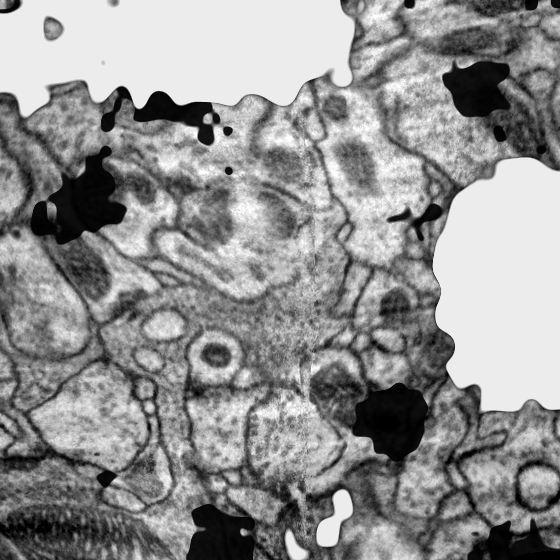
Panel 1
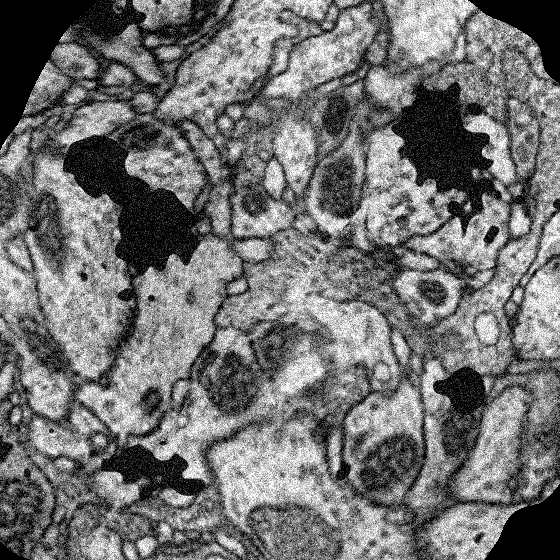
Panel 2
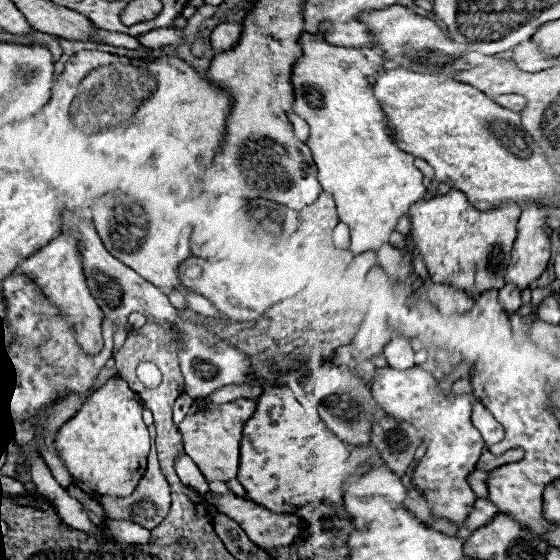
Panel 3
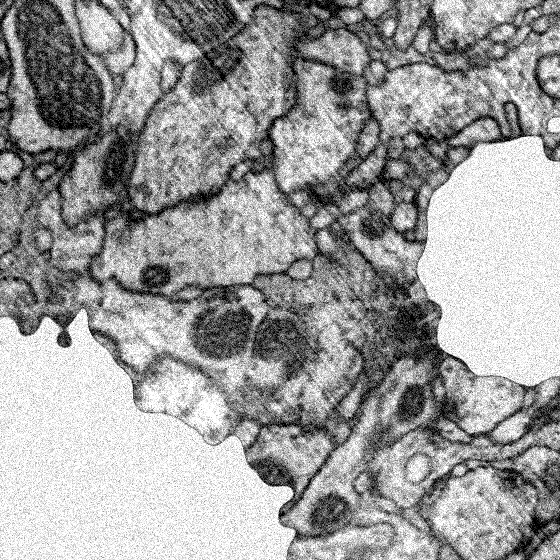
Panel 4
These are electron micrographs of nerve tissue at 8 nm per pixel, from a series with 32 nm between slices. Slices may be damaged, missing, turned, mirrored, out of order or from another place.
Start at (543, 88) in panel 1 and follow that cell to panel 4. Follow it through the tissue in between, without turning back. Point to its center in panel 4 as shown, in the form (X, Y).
(170, 72)

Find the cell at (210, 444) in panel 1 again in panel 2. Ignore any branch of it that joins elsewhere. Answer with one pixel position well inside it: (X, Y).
(464, 242)

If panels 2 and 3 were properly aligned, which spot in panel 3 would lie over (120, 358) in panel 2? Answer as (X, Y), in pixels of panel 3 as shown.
(372, 106)

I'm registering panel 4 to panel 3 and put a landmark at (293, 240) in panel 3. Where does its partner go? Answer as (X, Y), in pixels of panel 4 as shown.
(294, 312)

